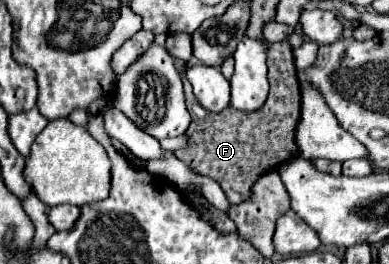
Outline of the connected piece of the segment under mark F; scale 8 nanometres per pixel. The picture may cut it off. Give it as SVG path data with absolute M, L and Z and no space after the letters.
M288 41L266 43L268 45L268 81L270 93L262 109L256 113L242 113L238 109L226 107L220 113L202 109L192 93L192 85L184 81L186 105L192 115L192 123L186 129L188 145L176 149L174 155L190 165L196 173L216 179L226 193L230 203L242 203L250 197L252 183L274 165L282 165L298 155L294 143L294 129L300 117L300 83L292 59L292 47Z

